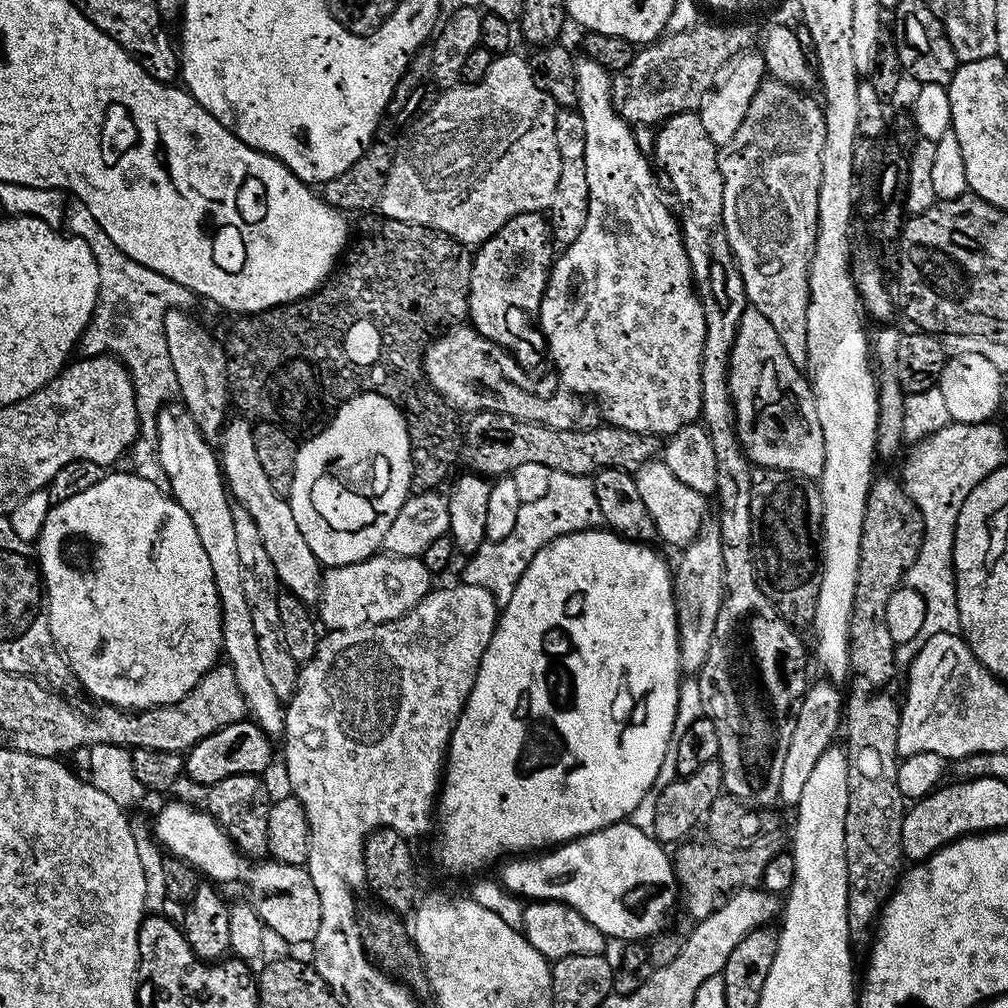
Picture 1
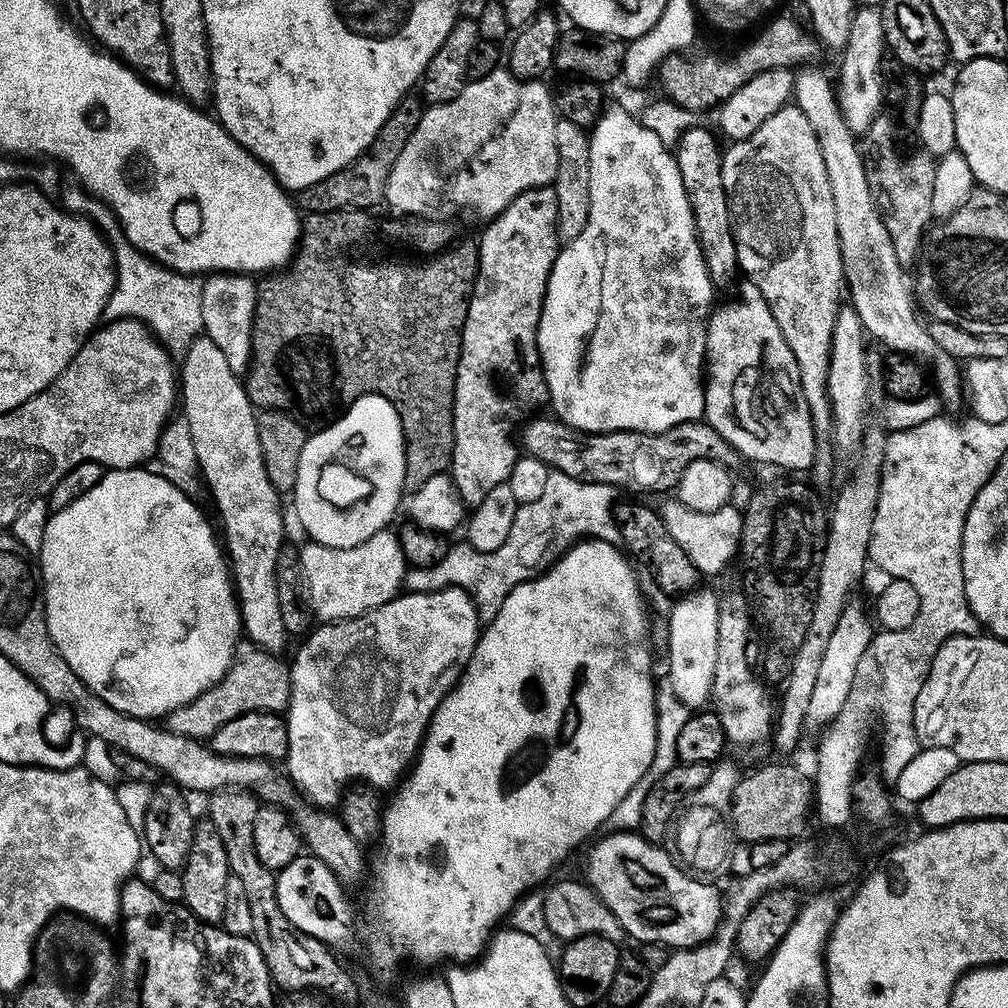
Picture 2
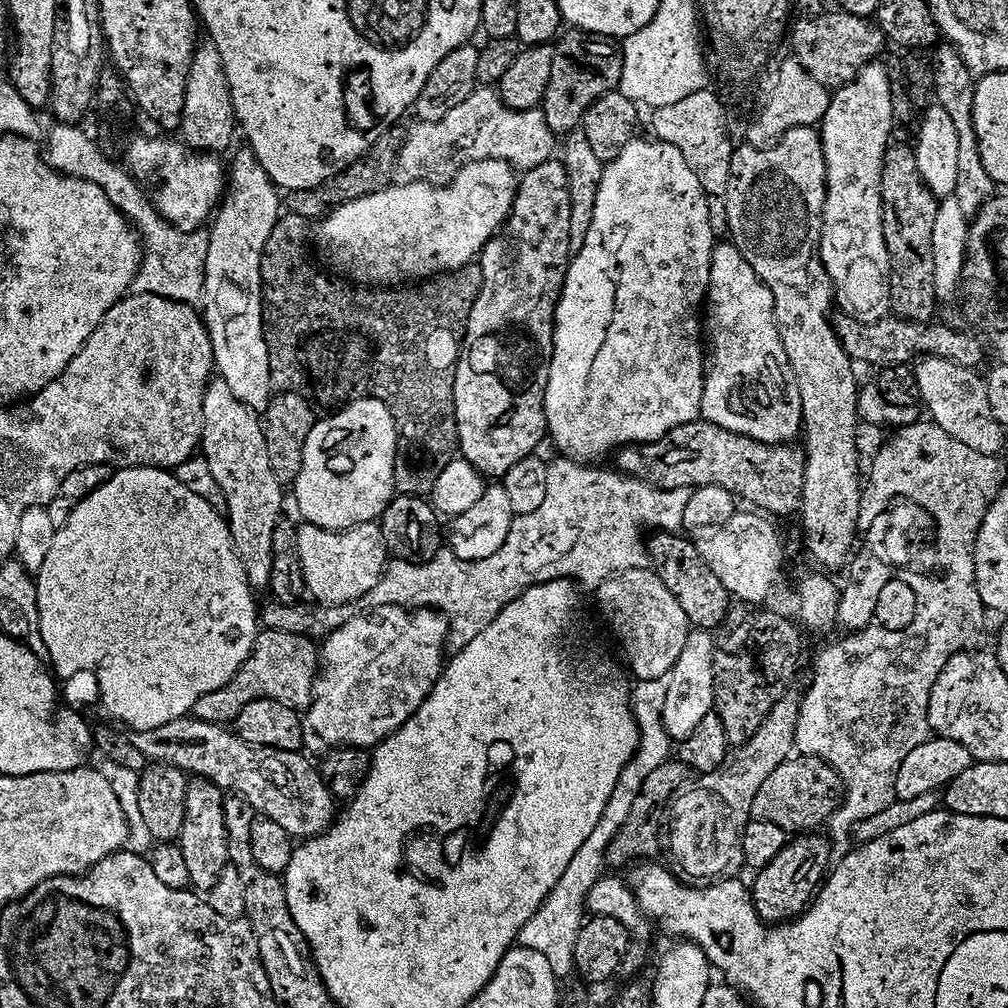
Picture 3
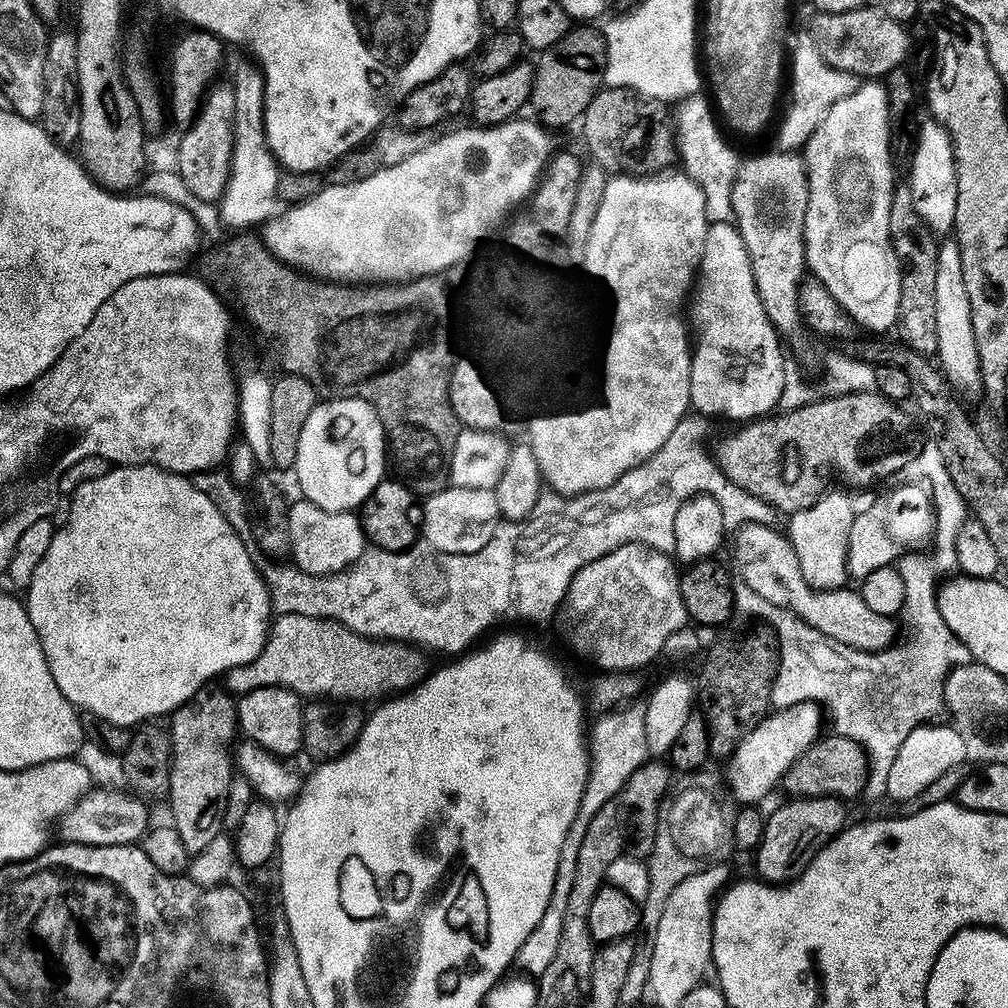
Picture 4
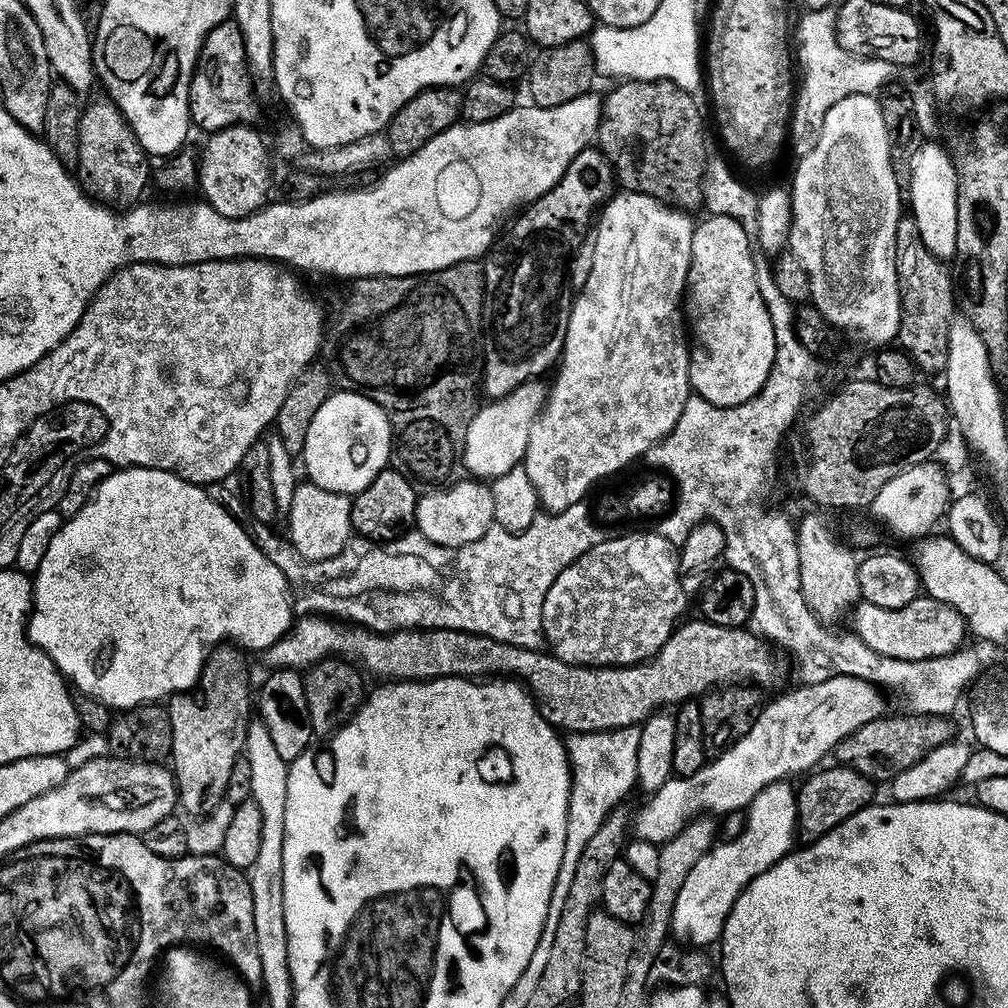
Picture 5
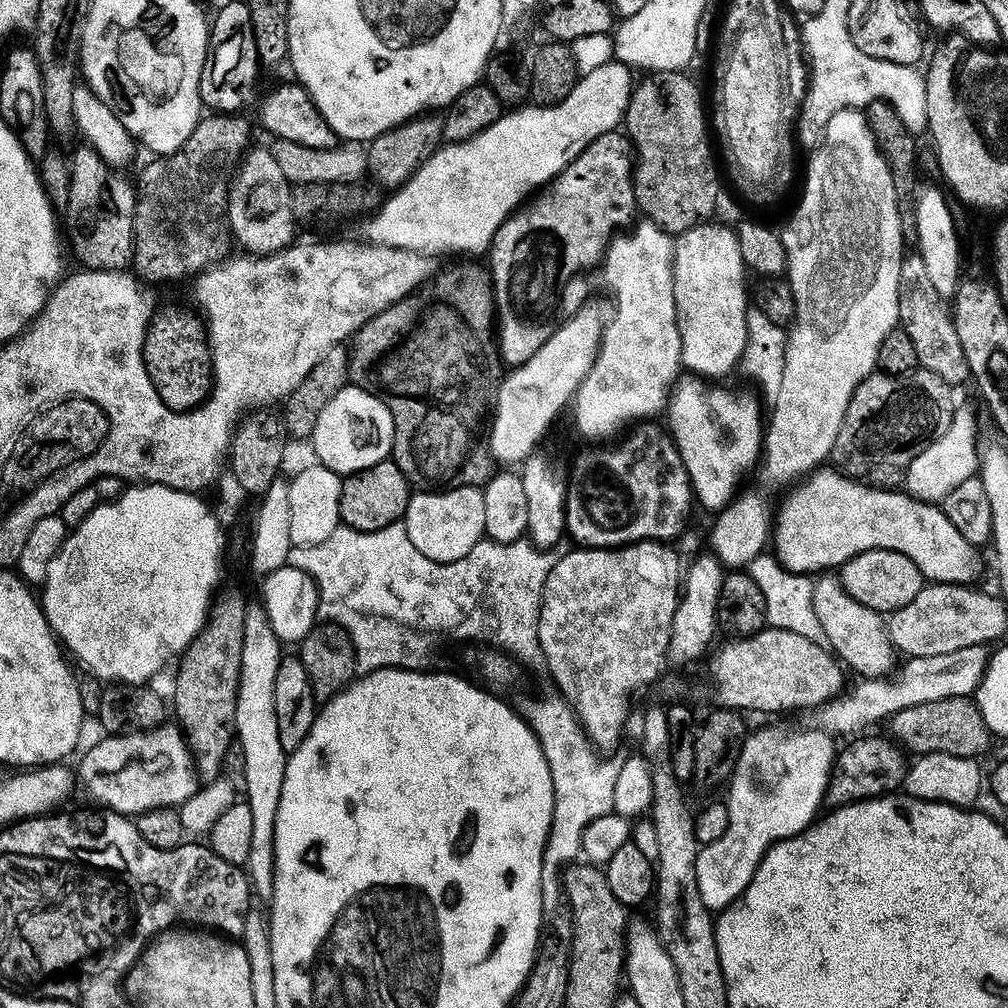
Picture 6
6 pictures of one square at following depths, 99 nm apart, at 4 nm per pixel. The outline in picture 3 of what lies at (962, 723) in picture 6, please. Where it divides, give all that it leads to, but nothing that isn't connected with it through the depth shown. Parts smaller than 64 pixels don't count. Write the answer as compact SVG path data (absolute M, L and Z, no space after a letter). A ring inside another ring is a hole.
M793 755L782 761L767 775L754 796L751 815L757 820L774 822L789 834L804 834L825 823L832 811L840 805L844 784L824 760L817 756Z

